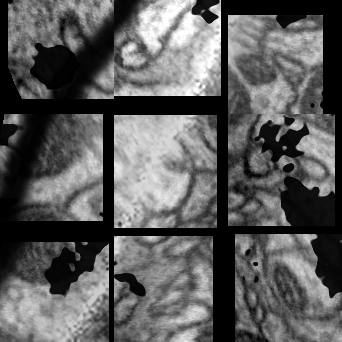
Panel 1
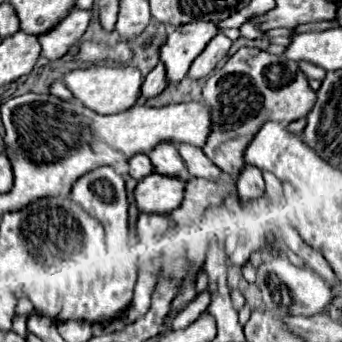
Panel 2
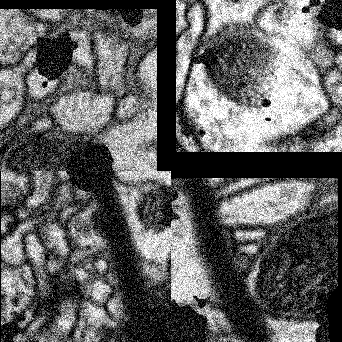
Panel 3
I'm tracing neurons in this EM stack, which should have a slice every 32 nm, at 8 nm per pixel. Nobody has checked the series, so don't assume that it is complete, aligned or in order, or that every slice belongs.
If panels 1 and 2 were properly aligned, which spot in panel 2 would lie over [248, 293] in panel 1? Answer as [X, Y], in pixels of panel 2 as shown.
[235, 301]

